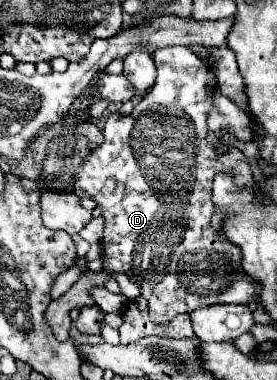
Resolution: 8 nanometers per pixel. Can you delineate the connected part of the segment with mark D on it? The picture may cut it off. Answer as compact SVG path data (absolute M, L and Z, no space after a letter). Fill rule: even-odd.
M186 46L156 50L154 64L158 70L158 78L152 90L134 106L134 112L130 116L108 116L102 128L104 142L92 150L80 178L76 180L74 194L80 198L88 196L102 208L104 270L82 274L80 280L70 288L70 292L48 304L44 318L48 320L48 326L60 342L66 342L70 338L70 310L94 304L94 300L90 298L90 288L104 286L104 280L112 278L112 272L124 272L140 286L142 296L148 300L150 320L154 324L166 324L176 314L190 314L192 310L210 304L250 304L258 300L258 284L240 268L240 248L230 244L222 232L214 232L210 226L210 218L214 212L210 194L214 174L222 170L232 170L236 176L236 184L242 186L252 184L252 171L246 156L238 148L232 148L216 158L214 146L206 144L206 118L208 110L212 108L212 96L206 90L208 68ZM182 192L188 192L188 196L192 198L188 204L182 204Z

